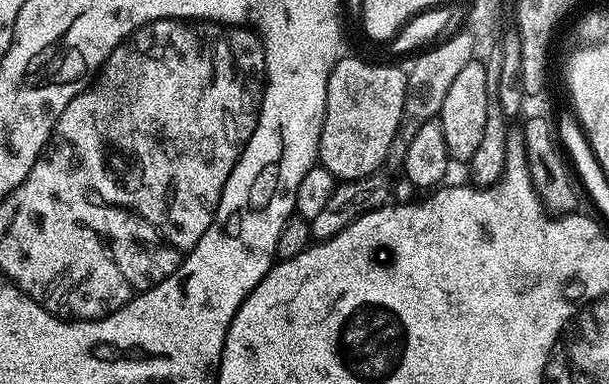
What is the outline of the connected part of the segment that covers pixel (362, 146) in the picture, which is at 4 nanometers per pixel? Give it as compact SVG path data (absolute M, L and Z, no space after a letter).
M347 57L340 58L331 70L318 162L336 180L363 179L384 166L389 145L402 120L406 79L403 67L378 67L363 59Z

